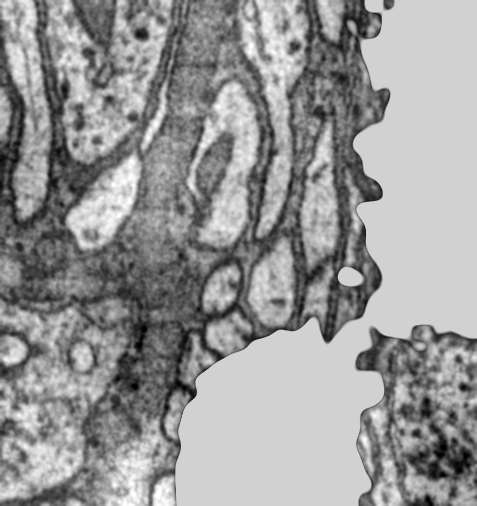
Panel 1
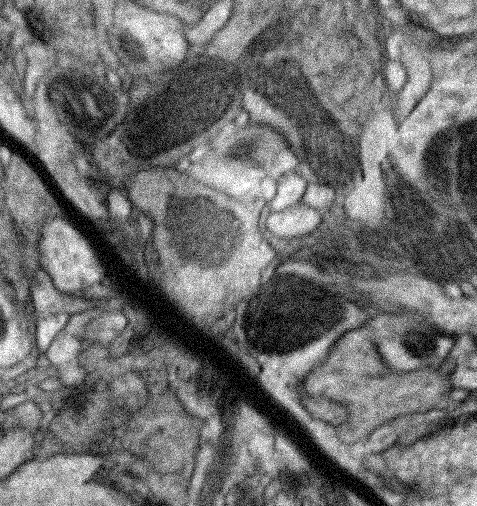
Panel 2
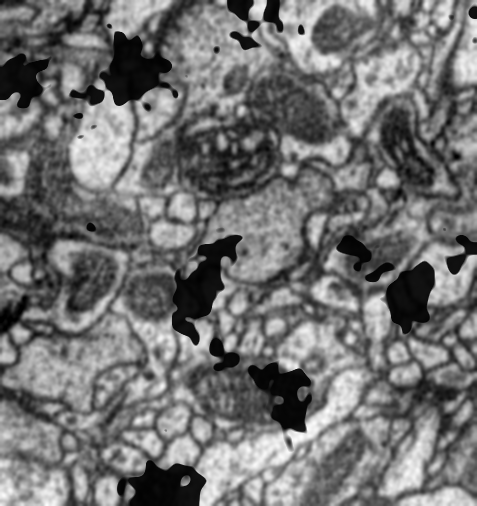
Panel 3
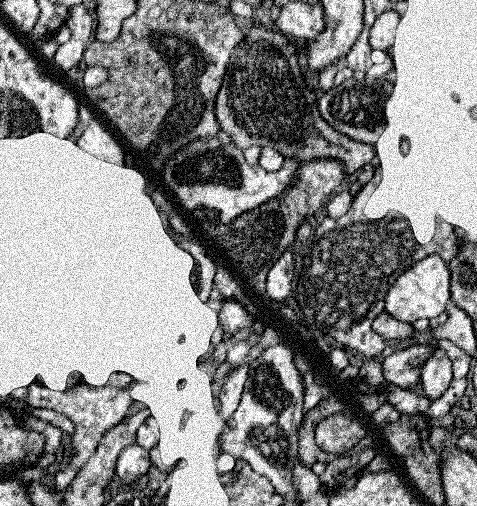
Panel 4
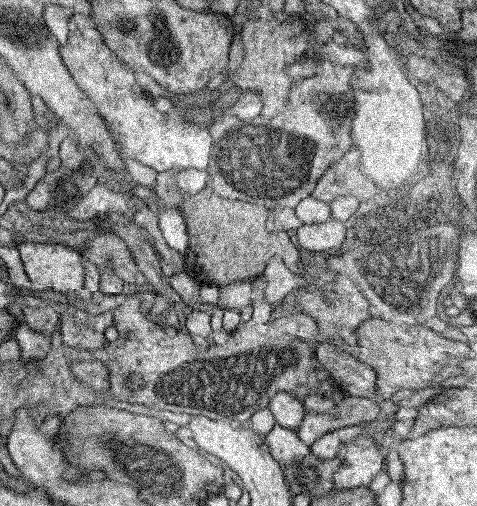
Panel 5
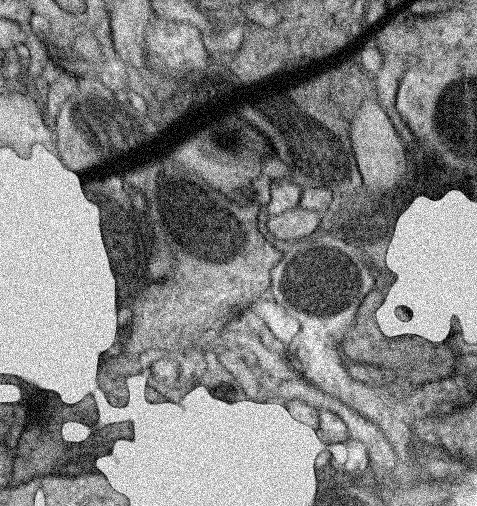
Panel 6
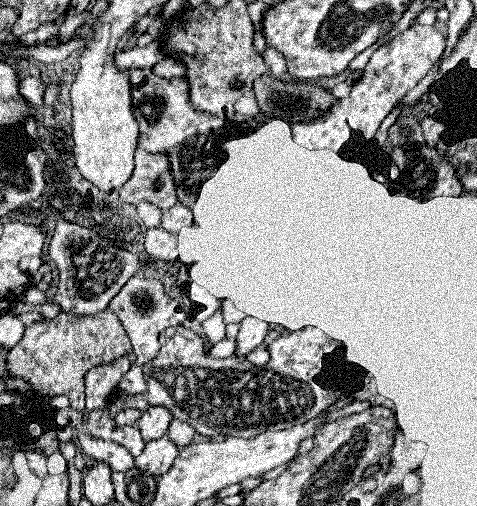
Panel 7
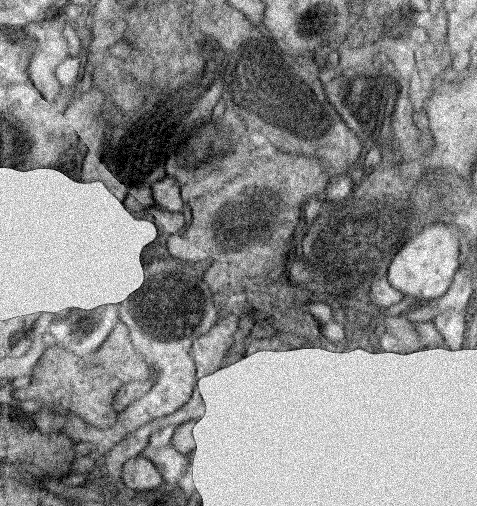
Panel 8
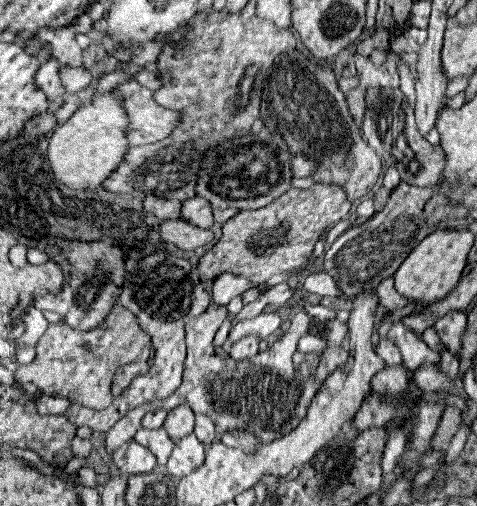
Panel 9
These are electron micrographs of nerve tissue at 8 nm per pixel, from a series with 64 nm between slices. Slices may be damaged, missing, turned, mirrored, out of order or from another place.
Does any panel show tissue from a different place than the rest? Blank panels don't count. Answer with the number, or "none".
1

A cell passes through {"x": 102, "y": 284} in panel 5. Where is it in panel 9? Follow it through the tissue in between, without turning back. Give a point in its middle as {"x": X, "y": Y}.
{"x": 225, "y": 471}

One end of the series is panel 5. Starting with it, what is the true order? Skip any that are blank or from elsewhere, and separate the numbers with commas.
5, 7, 3, 9, 8, 2, 6, 4

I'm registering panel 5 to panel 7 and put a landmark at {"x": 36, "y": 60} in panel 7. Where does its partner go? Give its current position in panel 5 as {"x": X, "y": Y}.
{"x": 442, "y": 56}

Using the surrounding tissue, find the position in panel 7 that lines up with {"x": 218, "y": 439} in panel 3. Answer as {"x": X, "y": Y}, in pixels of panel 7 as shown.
{"x": 199, "y": 441}

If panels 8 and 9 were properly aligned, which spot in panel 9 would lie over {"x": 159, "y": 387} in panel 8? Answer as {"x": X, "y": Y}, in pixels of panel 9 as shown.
{"x": 154, "y": 371}

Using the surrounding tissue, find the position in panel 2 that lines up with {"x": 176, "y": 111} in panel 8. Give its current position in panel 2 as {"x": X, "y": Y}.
{"x": 290, "y": 101}

